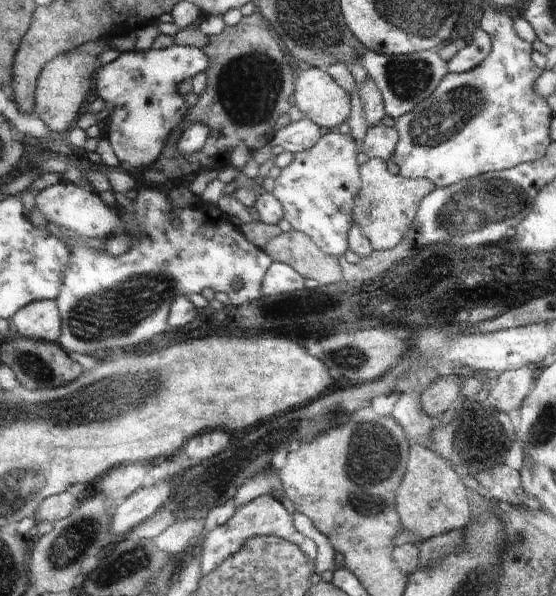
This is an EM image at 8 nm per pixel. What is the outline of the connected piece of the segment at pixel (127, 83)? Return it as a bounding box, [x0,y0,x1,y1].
[95,44,208,172]

